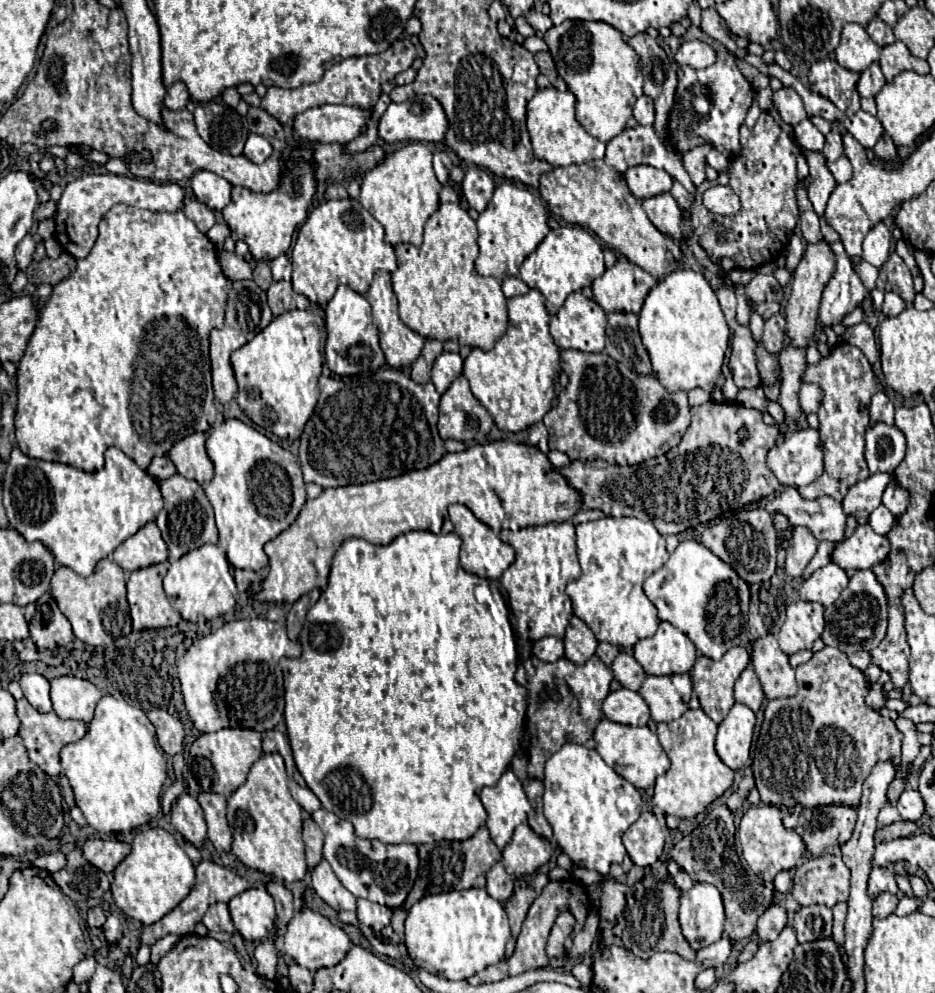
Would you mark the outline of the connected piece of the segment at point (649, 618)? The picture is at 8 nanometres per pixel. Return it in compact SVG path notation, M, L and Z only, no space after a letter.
M612 516L584 522L576 526L576 546L582 576L566 586L574 614L592 628L598 642L608 642L622 650L630 650L638 640L652 636L660 620L642 584L668 560L666 542L654 524Z

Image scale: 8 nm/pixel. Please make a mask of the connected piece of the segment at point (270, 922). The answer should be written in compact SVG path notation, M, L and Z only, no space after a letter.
M248 888L228 902L232 922L242 938L260 942L268 934L274 934L276 912L274 900L266 888Z

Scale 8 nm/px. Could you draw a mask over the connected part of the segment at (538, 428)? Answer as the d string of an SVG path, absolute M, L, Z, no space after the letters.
M538 422L530 428L530 444L538 446L544 454L548 454L548 430L542 422Z

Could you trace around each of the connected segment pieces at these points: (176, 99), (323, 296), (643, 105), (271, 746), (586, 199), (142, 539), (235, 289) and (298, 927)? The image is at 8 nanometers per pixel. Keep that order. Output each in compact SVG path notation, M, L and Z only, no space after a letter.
M174 82L164 98L164 108L168 110L184 110L186 104L190 102L190 94L182 82Z
M354 198L328 200L308 214L306 222L298 230L291 263L294 266L291 276L294 292L304 294L312 304L320 306L326 306L332 300L340 284L364 294L370 288L376 270L396 270L394 248L384 242L382 224Z
M642 94L634 104L634 118L640 124L654 124L654 100L646 94Z
M278 730L264 732L262 734L262 749L266 754L280 754L284 758L284 764L286 764L286 774L292 776L292 772L294 772L294 758L292 758L292 750L290 750L286 734Z
M588 160L576 166L554 168L540 176L538 190L556 216L560 216L568 224L578 224L586 230L592 230L612 250L620 252L632 264L650 272L656 280L664 280L670 272L684 264L680 244L664 236L648 220L642 202L628 190L624 174L608 168L604 160Z
M148 522L134 536L124 540L112 554L112 560L126 572L134 572L150 564L164 562L166 558L168 548L160 536L156 522Z
M238 280L232 284L232 290L228 292L228 302L226 302L226 320L220 330L210 332L210 364L212 364L212 386L214 386L214 396L220 404L228 404L238 386L234 378L234 370L230 366L230 354L250 342L260 330L264 330L272 322L272 312L266 304L266 292L258 288L252 280Z
M302 908L294 914L294 918L288 922L288 930L284 936L284 948L282 952L288 954L296 964L302 968L308 968L310 972L316 972L318 968L336 966L350 950L352 942L350 936L336 924L332 924L326 916L312 908Z

